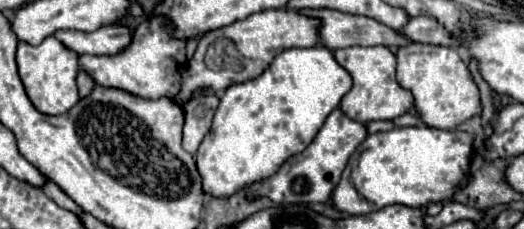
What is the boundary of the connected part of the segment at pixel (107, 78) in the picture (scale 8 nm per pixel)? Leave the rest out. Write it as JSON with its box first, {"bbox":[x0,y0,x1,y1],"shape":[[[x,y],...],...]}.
{"bbox":[79,16,187,98],"shape":[[[151,16],[151,20],[143,20],[137,28],[137,38],[121,50],[121,54],[113,56],[91,56],[81,54],[79,66],[99,84],[109,88],[121,88],[129,94],[137,94],[141,98],[175,98],[181,90],[181,66],[187,62],[185,46],[187,40],[179,40],[171,34],[171,20],[163,16]]]}

